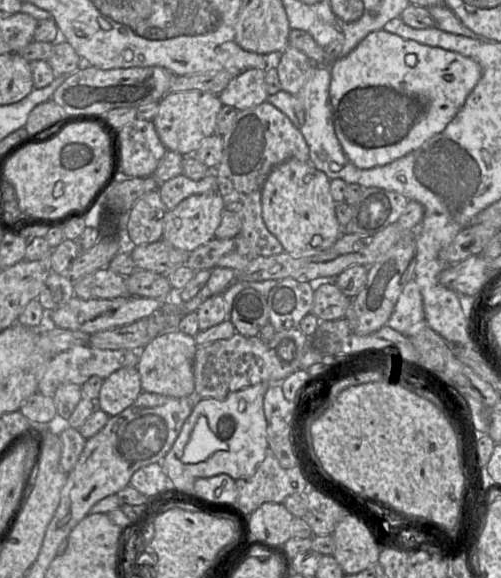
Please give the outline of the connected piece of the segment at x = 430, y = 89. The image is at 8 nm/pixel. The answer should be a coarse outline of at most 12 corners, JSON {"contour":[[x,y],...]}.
{"contour":[[383,29],[331,62],[334,131],[361,169],[442,132],[481,77],[471,58]]}

